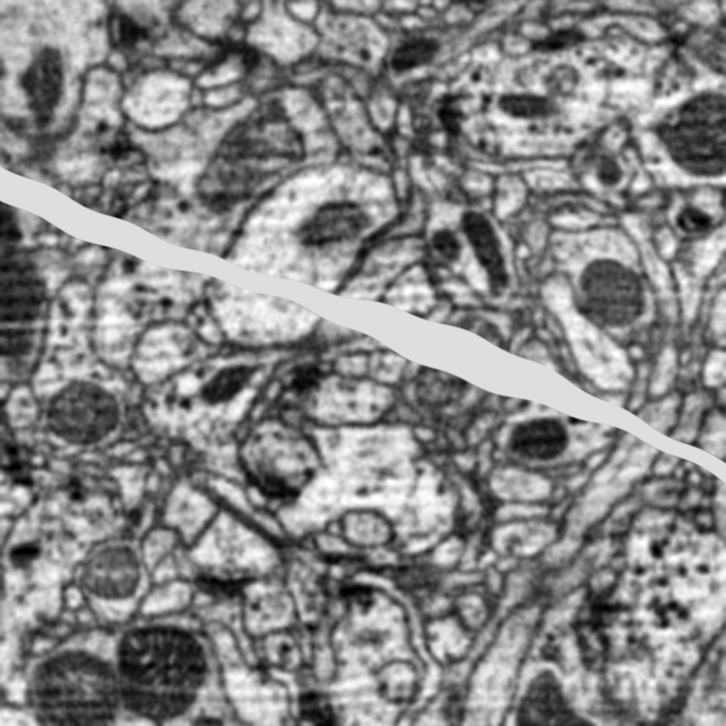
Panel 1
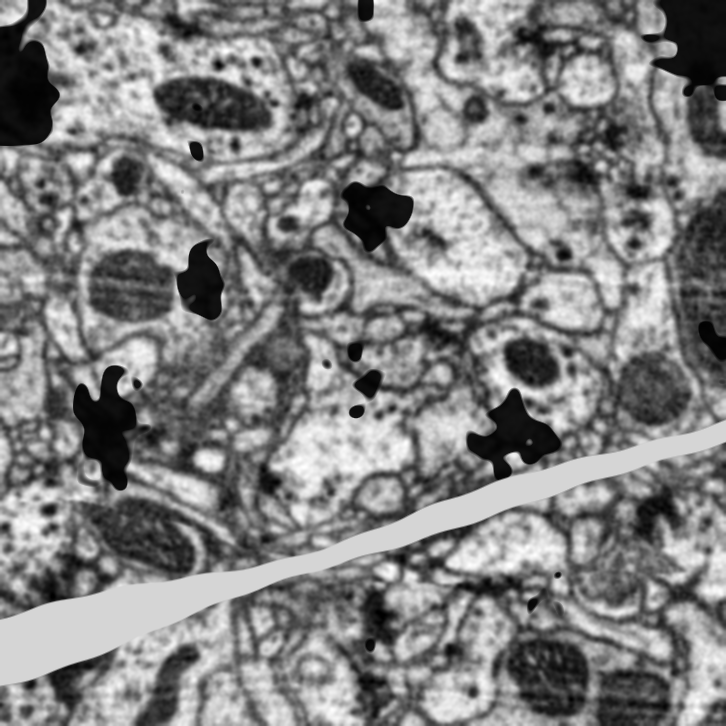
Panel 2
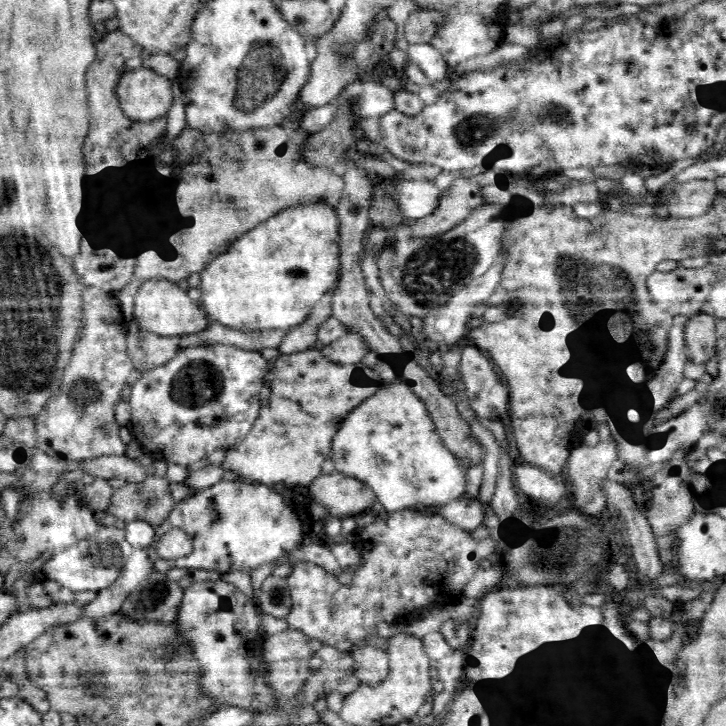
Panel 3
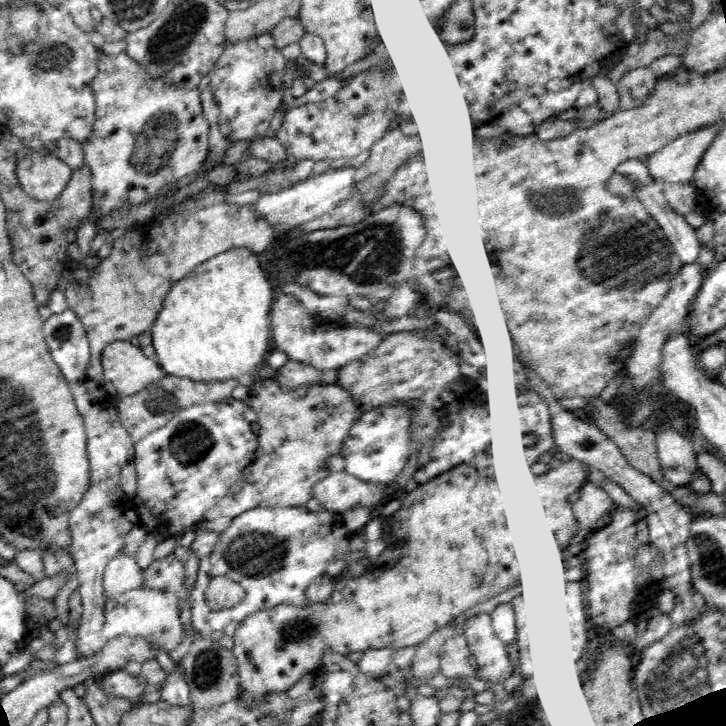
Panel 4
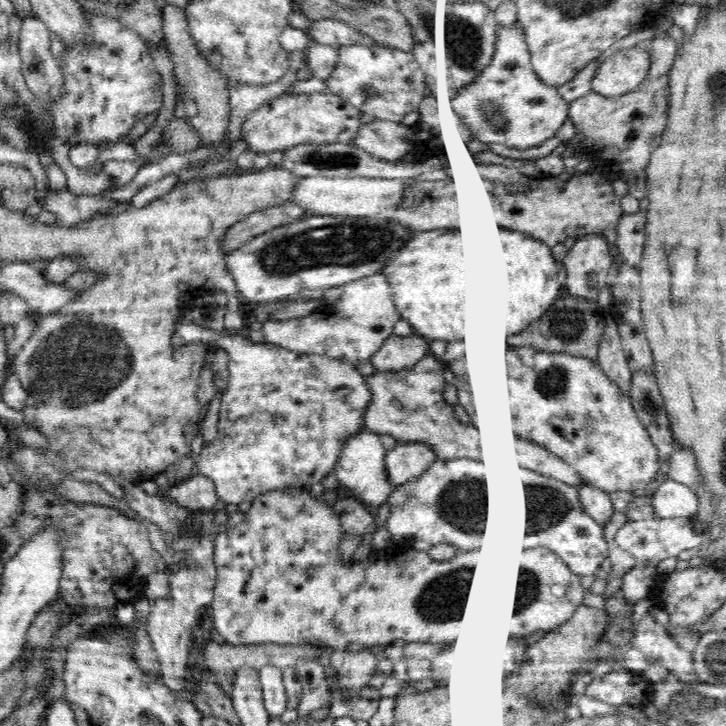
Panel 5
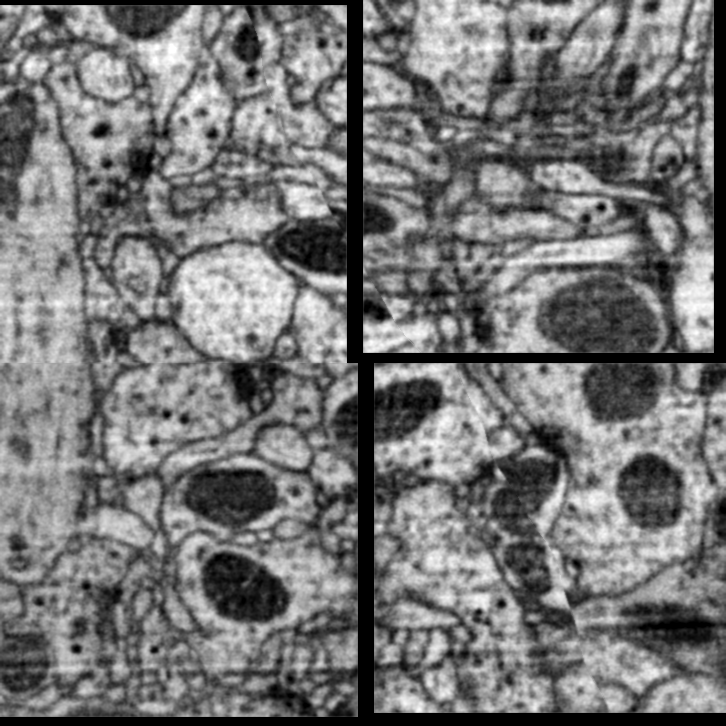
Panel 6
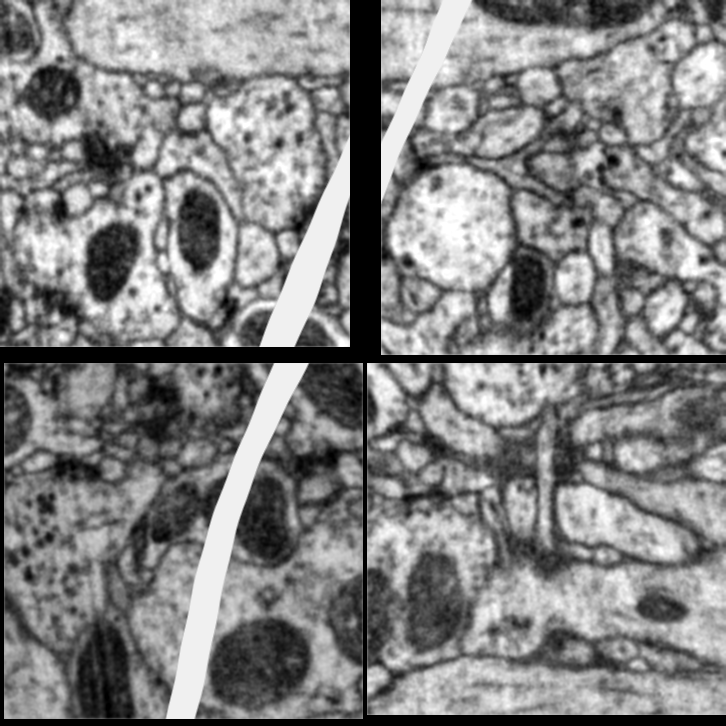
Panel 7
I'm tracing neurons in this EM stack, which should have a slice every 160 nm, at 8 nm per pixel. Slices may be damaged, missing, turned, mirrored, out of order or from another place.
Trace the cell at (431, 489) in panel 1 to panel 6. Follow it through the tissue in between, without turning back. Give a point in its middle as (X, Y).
(333, 474)

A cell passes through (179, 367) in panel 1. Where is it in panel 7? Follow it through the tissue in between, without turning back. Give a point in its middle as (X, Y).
(496, 135)

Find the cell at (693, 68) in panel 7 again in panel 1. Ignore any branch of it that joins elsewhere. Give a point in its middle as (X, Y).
(158, 100)

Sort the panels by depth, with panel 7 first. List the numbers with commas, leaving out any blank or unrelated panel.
7, 6, 5, 4, 3, 2, 1

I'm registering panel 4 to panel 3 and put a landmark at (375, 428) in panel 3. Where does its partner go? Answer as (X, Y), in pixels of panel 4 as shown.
(381, 425)

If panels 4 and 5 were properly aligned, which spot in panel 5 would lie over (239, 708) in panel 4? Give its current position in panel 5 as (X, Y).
(592, 647)

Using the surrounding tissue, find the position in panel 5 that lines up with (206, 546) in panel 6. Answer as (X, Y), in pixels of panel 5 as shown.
(541, 549)

